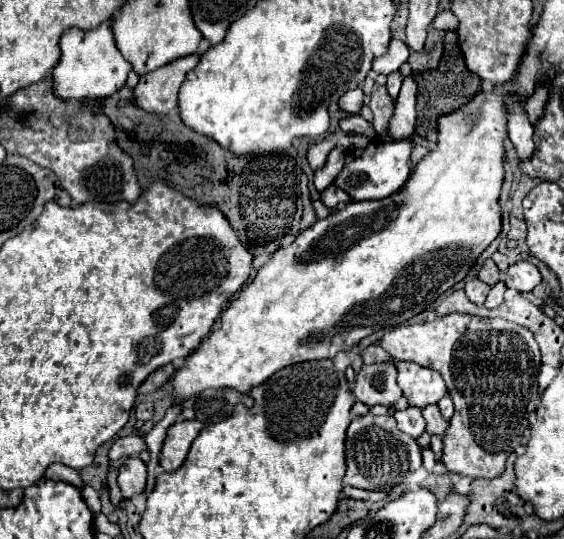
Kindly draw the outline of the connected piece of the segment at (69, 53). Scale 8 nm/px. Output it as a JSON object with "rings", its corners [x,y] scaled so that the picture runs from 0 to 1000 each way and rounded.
{"rings":[[[186,37],[172,52],[144,56],[122,52],[108,71],[108,108],[94,126],[94,167],[108,182],[183,182],[222,160],[232,119],[218,111],[211,89],[204,89],[204,71],[197,67],[197,37]]]}

